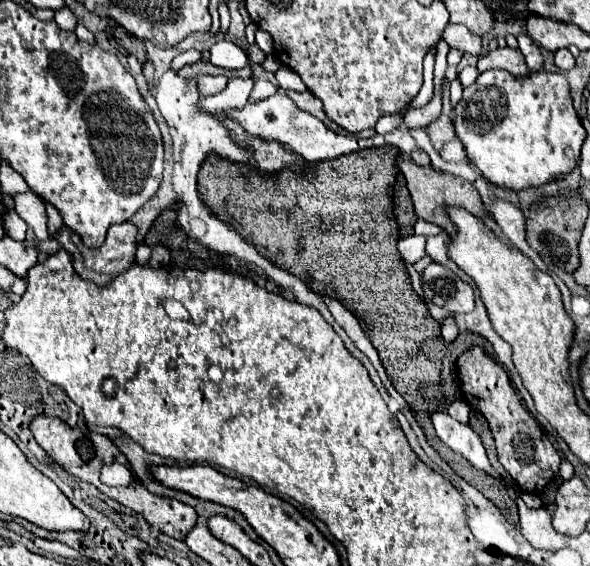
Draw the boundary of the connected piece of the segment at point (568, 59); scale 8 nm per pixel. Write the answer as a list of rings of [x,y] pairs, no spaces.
[[[560,48],[558,52],[554,52],[554,64],[560,70],[570,70],[570,68],[574,68],[574,56],[570,54],[568,48]]]

